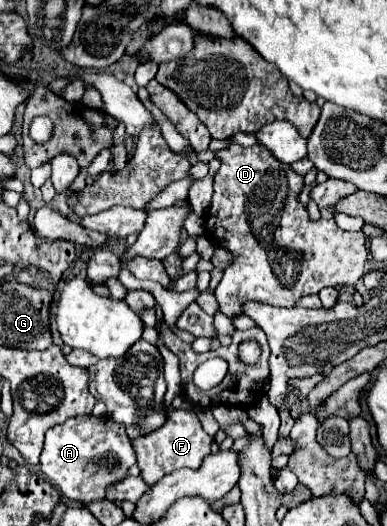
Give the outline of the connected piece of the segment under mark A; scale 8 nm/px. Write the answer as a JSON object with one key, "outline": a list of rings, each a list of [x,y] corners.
{"outline":[[[81,415],[67,419],[45,433],[39,469],[63,497],[89,505],[93,501],[103,501],[107,487],[125,479],[129,475],[129,467],[135,463],[137,455],[133,453],[133,445],[121,423],[111,417]]]}

